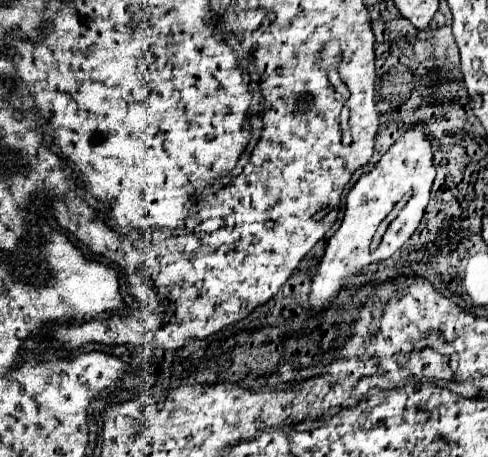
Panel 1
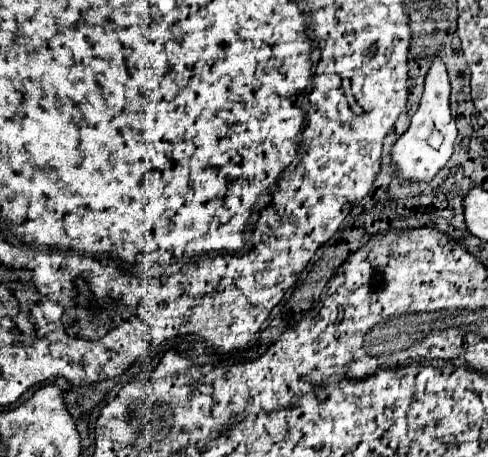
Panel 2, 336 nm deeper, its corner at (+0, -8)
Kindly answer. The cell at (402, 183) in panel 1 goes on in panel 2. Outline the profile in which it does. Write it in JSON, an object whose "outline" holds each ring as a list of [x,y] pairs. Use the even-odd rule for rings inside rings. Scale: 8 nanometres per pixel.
{"outline":[[[435,58],[425,76],[425,92],[421,96],[419,110],[413,114],[409,130],[397,140],[393,148],[393,164],[403,178],[409,178],[419,184],[429,184],[433,176],[451,158],[453,142],[457,138],[457,128],[449,110],[449,94],[451,94],[451,84],[449,84],[447,68],[439,58]]]}

